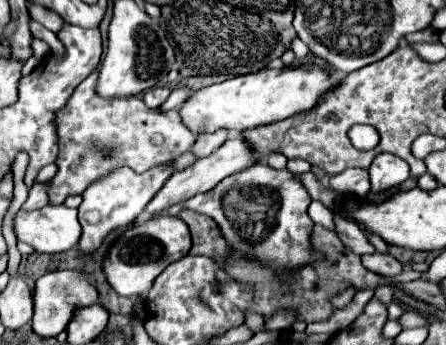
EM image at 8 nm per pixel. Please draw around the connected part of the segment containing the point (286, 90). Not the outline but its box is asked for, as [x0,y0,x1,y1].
[180,65,340,133]

